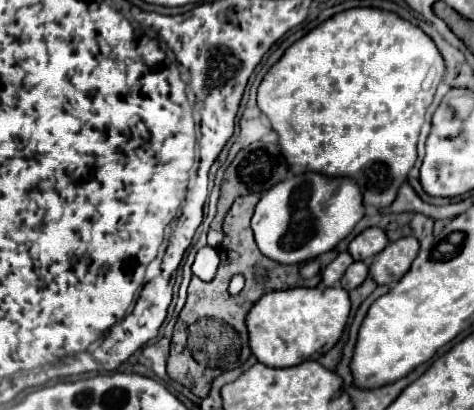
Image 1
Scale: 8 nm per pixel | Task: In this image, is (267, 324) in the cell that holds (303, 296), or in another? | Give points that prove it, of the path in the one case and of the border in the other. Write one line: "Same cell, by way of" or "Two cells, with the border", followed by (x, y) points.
Same cell, by way of (296, 304), (270, 326)

